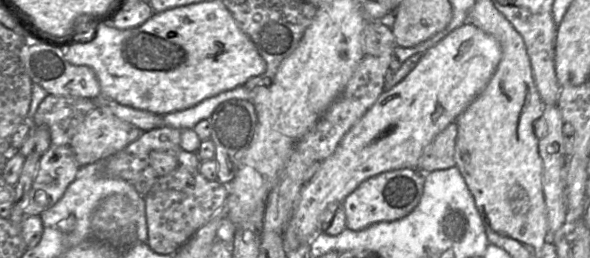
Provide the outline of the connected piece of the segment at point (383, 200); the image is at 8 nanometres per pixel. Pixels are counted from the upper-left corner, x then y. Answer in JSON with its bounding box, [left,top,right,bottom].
[341,168,423,231]

